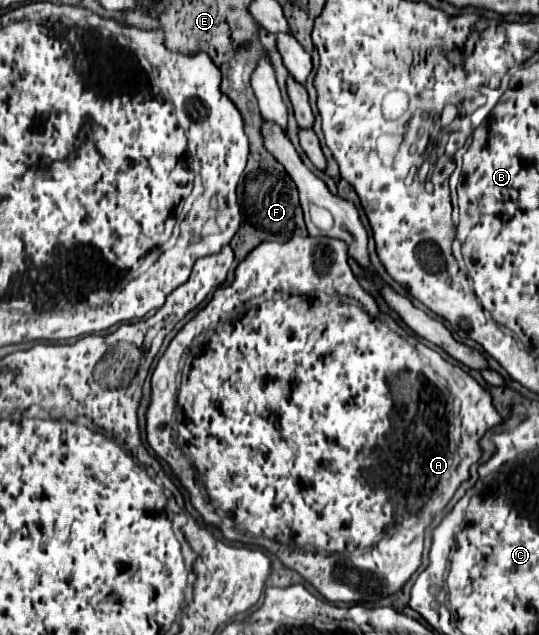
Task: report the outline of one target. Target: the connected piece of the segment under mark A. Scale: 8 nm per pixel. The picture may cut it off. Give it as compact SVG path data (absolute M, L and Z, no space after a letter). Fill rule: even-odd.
M292 236L284 244L260 242L236 266L232 284L218 288L212 294L212 300L190 322L186 322L184 328L172 339L152 372L150 384L152 384L152 394L150 394L150 406L146 410L146 442L170 466L170 470L176 474L180 484L188 490L194 510L204 518L206 524L218 526L226 540L244 542L244 544L256 544L258 540L262 540L262 548L266 548L268 552L274 550L286 568L296 570L330 602L372 604L378 602L380 596L386 598L402 590L402 586L422 564L424 530L430 526L434 514L440 512L452 500L458 486L470 478L470 466L478 462L478 458L482 456L482 448L478 448L480 438L490 428L502 424L502 418L492 406L492 396L486 388L482 388L458 365L443 360L436 350L426 346L420 338L416 338L412 332L402 328L398 322L394 322L392 316L380 312L376 300L358 284L358 280L354 278L348 266L346 242L328 236L320 236L320 238ZM176 374L180 378L180 398L176 398L178 394ZM454 402L460 404L460 418L458 418L458 410L452 410ZM460 420L462 420L460 424L462 432L460 432L460 444L456 446L456 436L450 436L450 428L452 428L450 424Z

